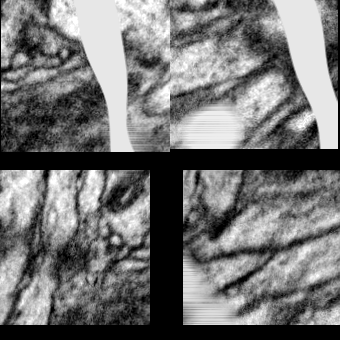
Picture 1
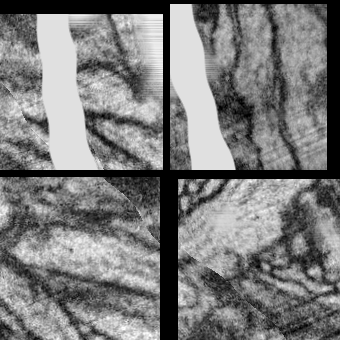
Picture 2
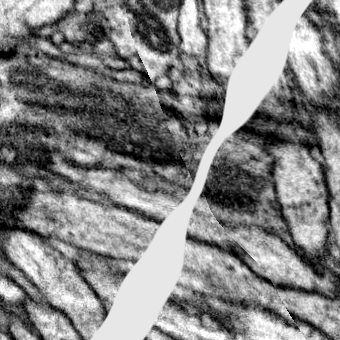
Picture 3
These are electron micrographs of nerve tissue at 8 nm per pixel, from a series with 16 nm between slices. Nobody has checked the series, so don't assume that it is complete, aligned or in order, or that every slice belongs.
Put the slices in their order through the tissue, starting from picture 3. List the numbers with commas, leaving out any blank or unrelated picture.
3, 1, 2

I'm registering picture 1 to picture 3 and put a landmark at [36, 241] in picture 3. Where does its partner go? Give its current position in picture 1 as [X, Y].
[253, 80]

